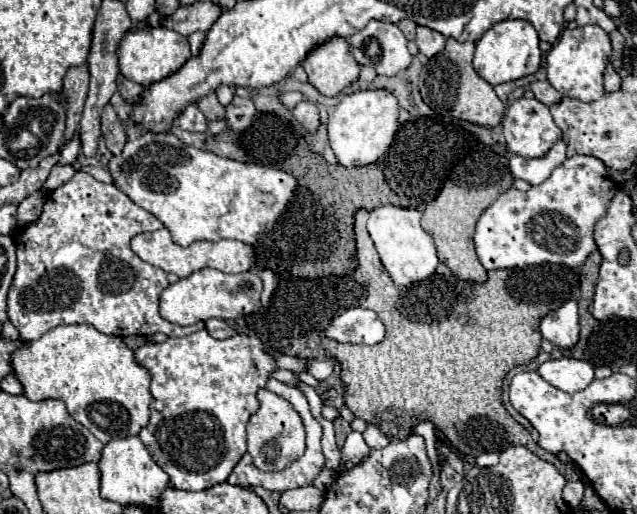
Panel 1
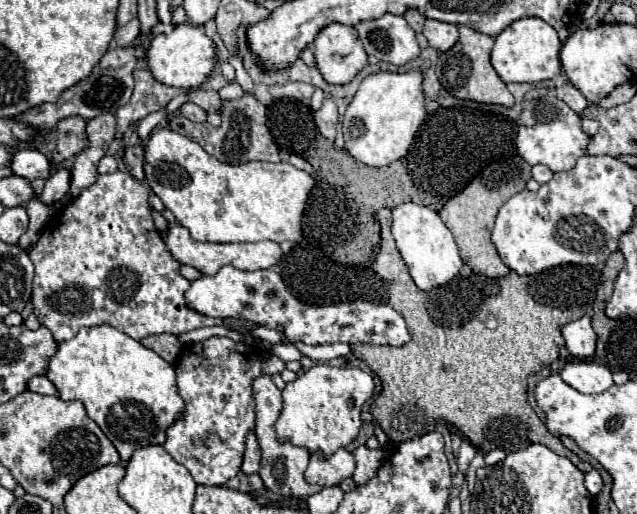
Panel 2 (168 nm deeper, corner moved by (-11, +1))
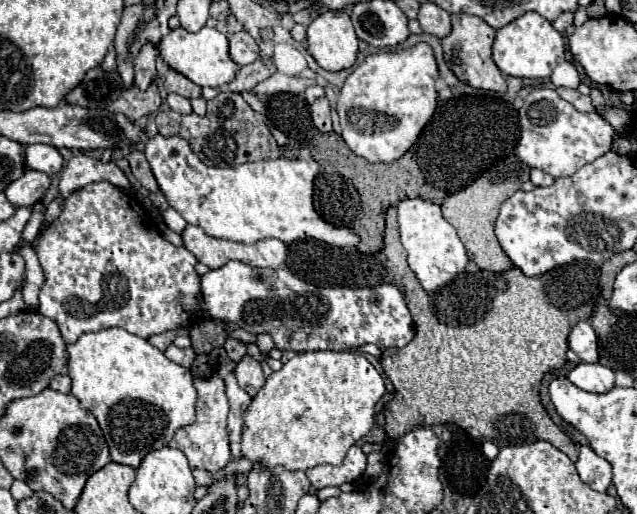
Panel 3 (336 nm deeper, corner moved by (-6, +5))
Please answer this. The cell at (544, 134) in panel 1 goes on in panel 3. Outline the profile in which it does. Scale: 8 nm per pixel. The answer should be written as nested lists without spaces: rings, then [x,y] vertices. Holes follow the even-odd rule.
[[[536,88],[524,98],[524,104],[518,110],[518,124],[520,140],[514,150],[516,156],[530,168],[538,168],[554,178],[570,176],[584,164],[594,162],[606,154],[616,134],[616,130],[602,118],[602,114],[582,114],[550,88]]]

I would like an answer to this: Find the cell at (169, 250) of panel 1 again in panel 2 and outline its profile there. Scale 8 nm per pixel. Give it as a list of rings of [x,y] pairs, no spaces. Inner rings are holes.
[[[175,224],[167,230],[165,236],[165,246],[171,252],[171,256],[187,266],[197,268],[203,276],[207,274],[217,274],[217,270],[225,264],[231,264],[239,270],[263,270],[263,268],[271,268],[281,260],[281,248],[277,242],[271,240],[263,240],[263,242],[253,242],[253,244],[211,244],[211,242],[197,242],[189,236],[189,230]]]

